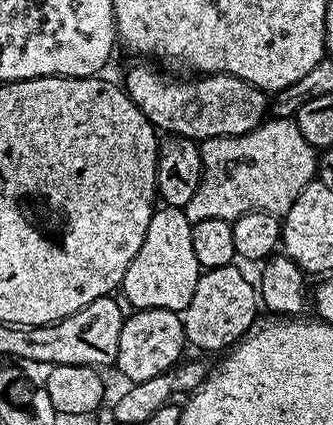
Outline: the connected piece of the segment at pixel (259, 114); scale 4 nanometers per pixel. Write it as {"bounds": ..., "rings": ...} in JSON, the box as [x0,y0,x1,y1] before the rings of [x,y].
{"bounds":[122,65,270,143],"rings":[[[132,65],[122,85],[128,98],[157,130],[188,137],[197,143],[215,137],[246,135],[264,124],[270,113],[270,97],[265,90],[229,73],[188,75],[185,81],[167,81],[162,74],[144,65]]]}

